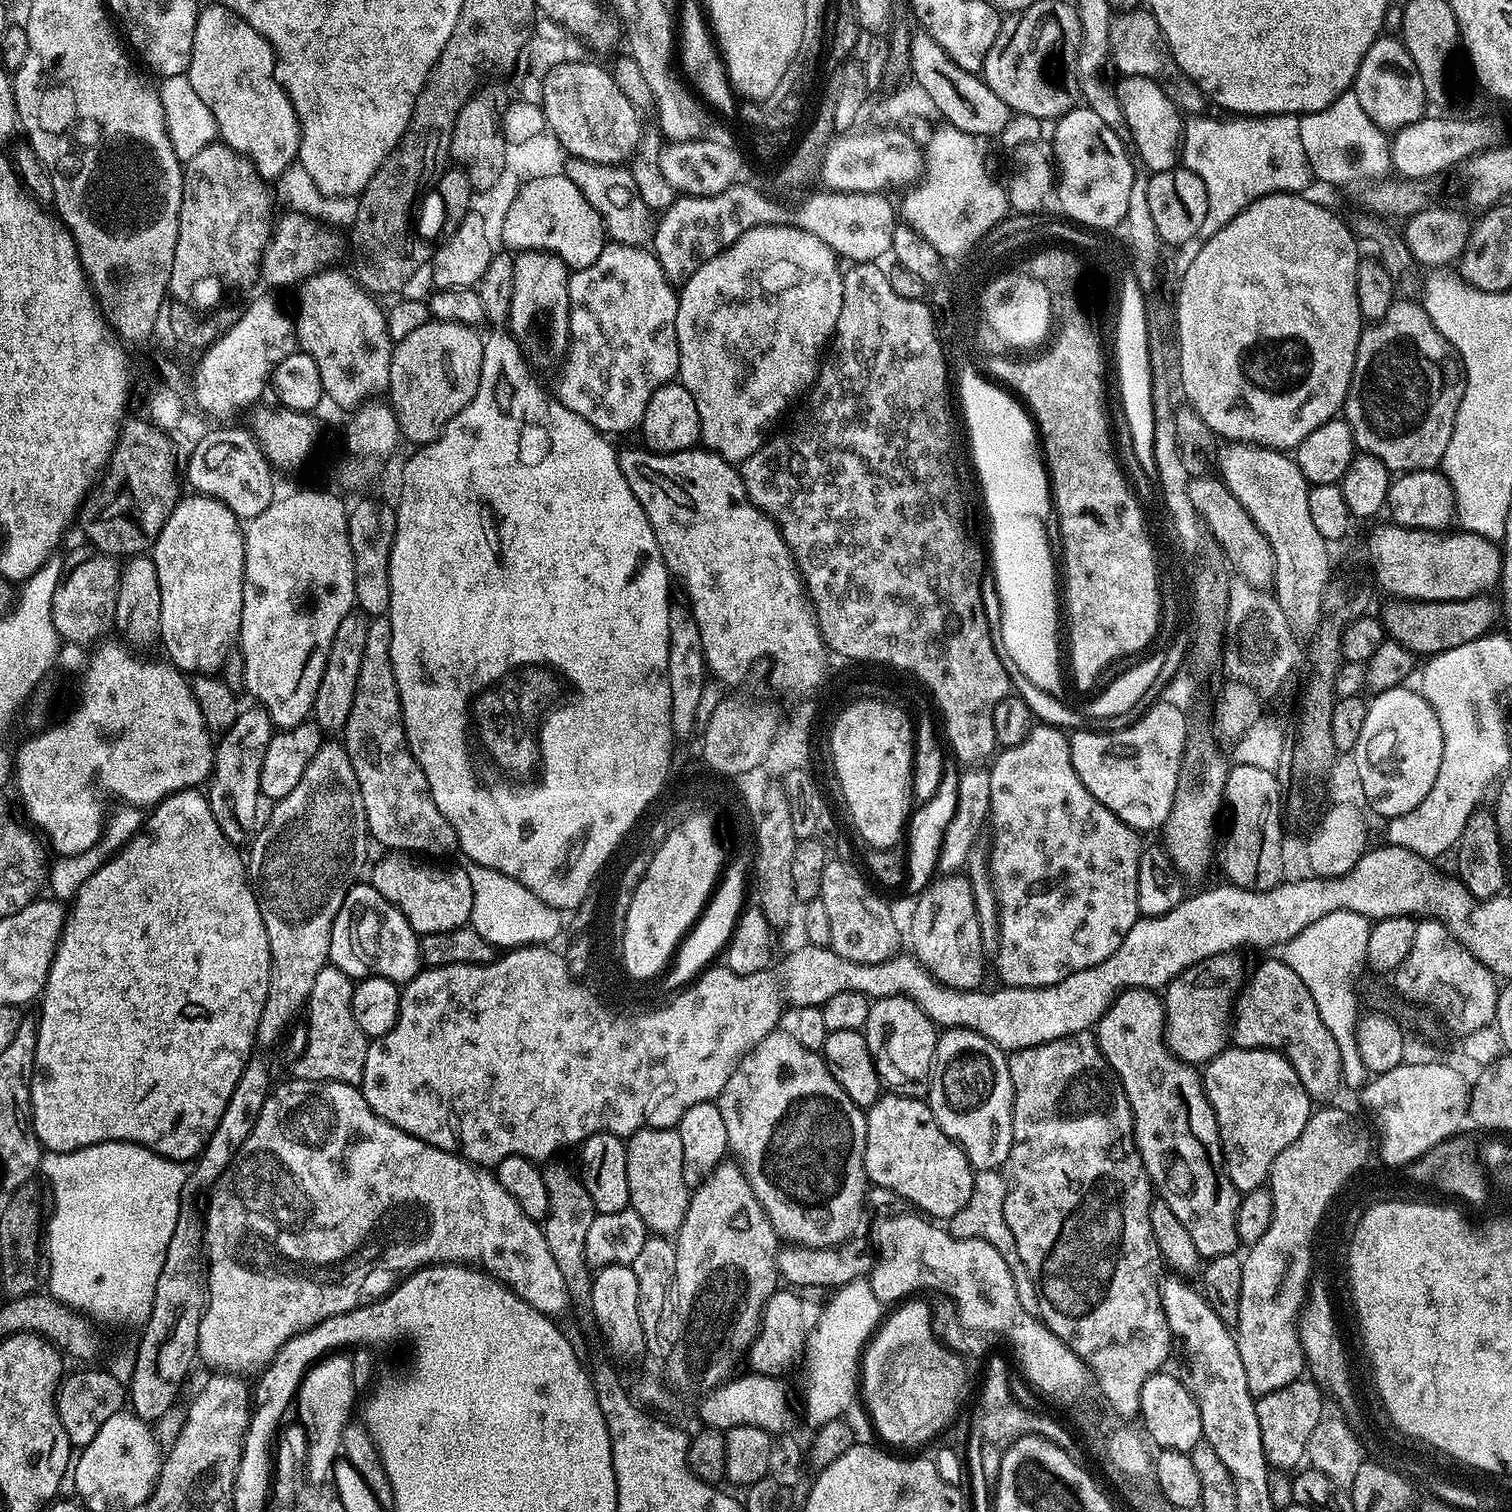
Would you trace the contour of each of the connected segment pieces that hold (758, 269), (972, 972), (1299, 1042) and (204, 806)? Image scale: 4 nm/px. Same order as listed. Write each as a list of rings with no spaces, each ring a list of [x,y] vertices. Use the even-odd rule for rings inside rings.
[[[791,223],[760,224],[757,228],[746,230],[734,241],[729,248],[725,248],[720,255],[712,260],[705,260],[700,269],[692,274],[690,279],[683,281],[678,292],[678,318],[676,319],[676,333],[678,334],[678,350],[680,351],[679,383],[694,398],[694,406],[698,406],[700,419],[701,443],[709,450],[718,453],[731,464],[738,464],[757,451],[764,442],[768,427],[783,414],[789,411],[791,400],[799,401],[816,383],[818,365],[822,360],[822,353],[831,341],[838,322],[838,314],[842,310],[842,286],[844,278],[842,268],[839,268],[838,257],[826,242],[814,238],[806,230],[797,228]]]
[[[944,874],[939,878],[933,879],[915,897],[912,921],[908,928],[906,924],[907,939],[908,936],[912,939],[910,952],[940,984],[945,984],[947,988],[971,992],[981,987],[980,956],[982,957],[974,894],[967,875]]]
[[[1280,958],[1268,960],[1265,964],[1260,964],[1256,968],[1256,973],[1251,973],[1246,987],[1241,991],[1234,1005],[1234,1036],[1237,1041],[1242,1042],[1245,1048],[1271,1048],[1273,1052],[1280,1053],[1281,1056],[1294,1066],[1302,1086],[1306,1086],[1309,1096],[1313,1101],[1324,1102],[1327,1098],[1335,1097],[1338,1084],[1342,1081],[1342,1058],[1339,1057],[1338,1043],[1334,1042],[1334,1037],[1330,1030],[1322,1022],[1321,1015],[1311,998],[1310,991],[1298,974],[1284,964]]]
[[[184,788],[180,792],[173,792],[172,795],[165,796],[149,812],[152,813],[149,816],[147,813],[140,831],[120,849],[119,853],[105,860],[97,872],[90,874],[90,878],[86,878],[86,882],[82,882],[78,894],[67,909],[64,929],[56,947],[54,962],[50,966],[48,981],[38,1000],[38,1005],[40,1004],[38,1023],[36,1025],[38,1046],[34,1054],[34,1070],[32,1071],[32,1129],[35,1130],[36,1137],[40,1139],[41,1149],[49,1152],[73,1152],[79,1148],[94,1146],[102,1142],[125,1140],[131,1144],[146,1146],[150,1150],[157,1152],[159,1156],[165,1156],[171,1160],[191,1161],[200,1155],[204,1143],[210,1138],[210,1134],[214,1134],[214,1130],[218,1126],[218,1118],[222,1118],[222,1110],[226,1110],[226,1102],[230,1102],[230,1094],[234,1094],[234,1086],[238,1086],[238,1078],[242,1078],[242,1070],[246,1070],[246,1066],[253,1059],[252,1052],[254,1053],[256,1048],[258,1018],[262,1018],[262,1006],[266,1006],[266,994],[270,986],[272,959],[270,958],[270,942],[266,938],[266,926],[262,922],[262,910],[258,910],[258,902],[252,893],[251,884],[248,883],[245,857],[240,852],[241,849],[233,844],[231,840],[228,840],[226,834],[222,834],[222,830],[208,805],[207,795],[203,791],[196,788]]]

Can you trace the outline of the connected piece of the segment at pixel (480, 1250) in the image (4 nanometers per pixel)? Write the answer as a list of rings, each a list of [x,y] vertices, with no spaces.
[[[289,1079],[289,1084],[280,1084],[271,1089],[256,1119],[254,1130],[242,1142],[236,1157],[212,1185],[204,1213],[204,1251],[206,1253],[206,1303],[204,1317],[198,1326],[198,1356],[220,1374],[231,1374],[241,1378],[255,1377],[275,1361],[276,1353],[290,1338],[355,1308],[372,1304],[387,1296],[407,1276],[420,1268],[431,1268],[434,1264],[463,1264],[478,1266],[494,1279],[504,1284],[515,1296],[522,1298],[534,1310],[545,1316],[559,1317],[563,1308],[569,1307],[566,1282],[550,1246],[546,1246],[544,1229],[530,1219],[502,1190],[495,1175],[487,1167],[473,1166],[455,1152],[443,1152],[410,1134],[398,1126],[386,1122],[366,1102],[364,1093],[354,1084],[343,1084],[337,1080]]]

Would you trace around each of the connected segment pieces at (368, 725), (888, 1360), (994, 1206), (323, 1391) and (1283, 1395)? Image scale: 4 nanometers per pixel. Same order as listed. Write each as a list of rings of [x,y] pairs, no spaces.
[[[370,638],[366,642],[366,654],[362,654],[362,670],[358,670],[358,682],[354,690],[354,706],[350,706],[350,718],[346,718],[344,723],[342,743],[348,751],[348,757],[354,766],[354,774],[358,778],[362,806],[366,810],[368,835],[375,843],[377,840],[378,843],[385,844],[385,849],[423,854],[428,858],[444,858],[447,857],[444,856],[447,852],[457,851],[454,826],[450,826],[450,822],[442,818],[442,810],[434,806],[426,774],[414,758],[404,733],[402,706],[390,662],[390,646],[387,639]]]
[[[920,1298],[905,1299],[897,1307],[901,1308],[880,1324],[862,1353],[862,1400],[868,1403],[872,1424],[885,1440],[883,1443],[897,1444],[900,1448],[916,1448],[927,1440],[935,1441],[961,1411],[956,1404],[956,1392],[960,1392],[961,1365],[956,1364],[944,1348],[936,1348],[936,1340],[932,1340],[932,1332],[928,1332],[928,1320],[934,1315],[933,1309],[916,1299]]]
[[[986,1168],[977,1171],[972,1177],[972,1189],[970,1190],[970,1202],[958,1210],[947,1221],[946,1227],[954,1238],[974,1238],[982,1242],[990,1242],[998,1254],[1002,1254],[1002,1259],[1010,1269],[1010,1274],[1014,1278],[1014,1290],[1018,1290],[1018,1302],[1027,1312],[1035,1313],[1038,1309],[1038,1298],[1036,1297],[1036,1287],[1022,1262],[1022,1258],[1016,1249],[1014,1234],[1010,1234],[1010,1226],[1006,1226],[1006,1196],[1008,1194],[1008,1181],[995,1168]]]
[[[330,1354],[313,1364],[303,1376],[296,1405],[306,1440],[308,1436],[307,1479],[325,1483],[328,1472],[335,1467],[341,1449],[341,1432],[351,1419],[350,1412],[358,1394],[358,1388],[353,1384],[352,1359],[346,1354]]]
[[[1299,1378],[1256,1400],[1258,1426],[1262,1430],[1262,1450],[1273,1469],[1292,1470],[1297,1467],[1296,1463],[1305,1459],[1308,1448],[1305,1441],[1319,1411],[1316,1390],[1312,1378]]]

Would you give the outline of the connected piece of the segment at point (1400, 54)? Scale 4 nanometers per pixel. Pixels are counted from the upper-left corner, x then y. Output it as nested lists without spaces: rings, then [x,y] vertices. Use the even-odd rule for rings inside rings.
[[[1384,34],[1372,43],[1362,58],[1362,66],[1358,66],[1354,91],[1362,110],[1366,110],[1366,118],[1386,134],[1395,134],[1426,116],[1428,95],[1403,39]]]

